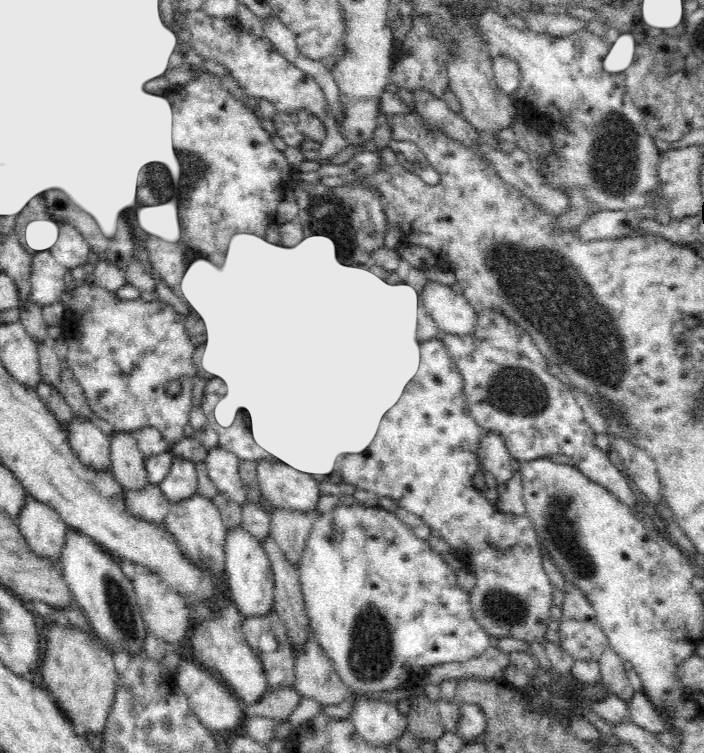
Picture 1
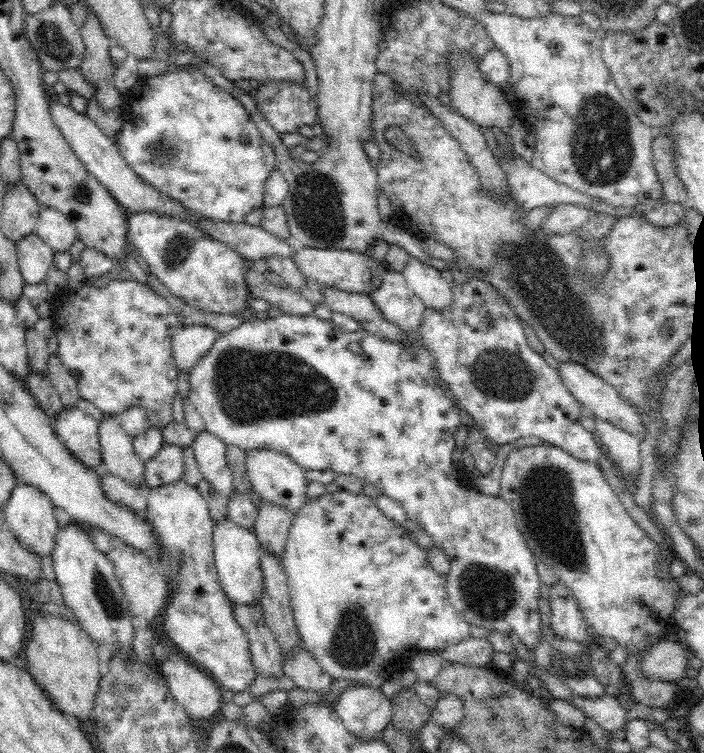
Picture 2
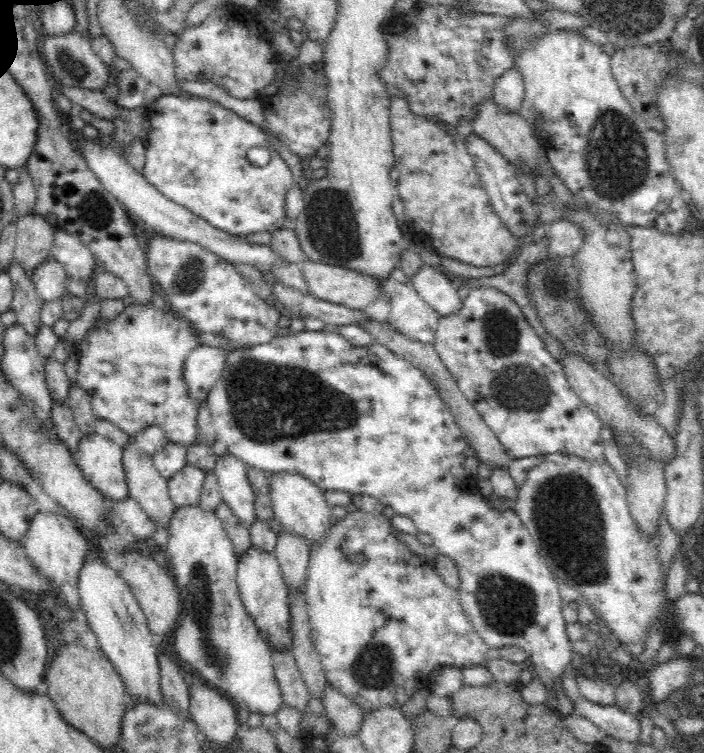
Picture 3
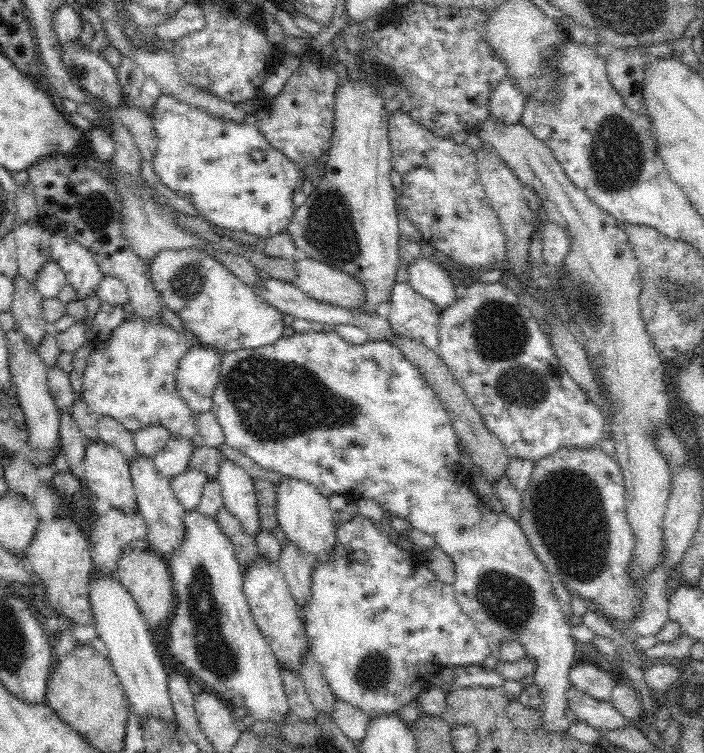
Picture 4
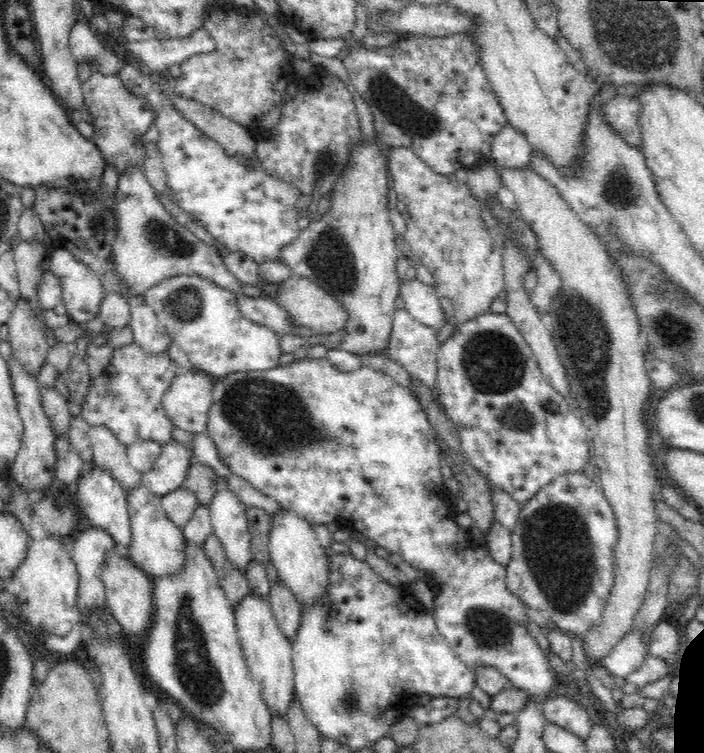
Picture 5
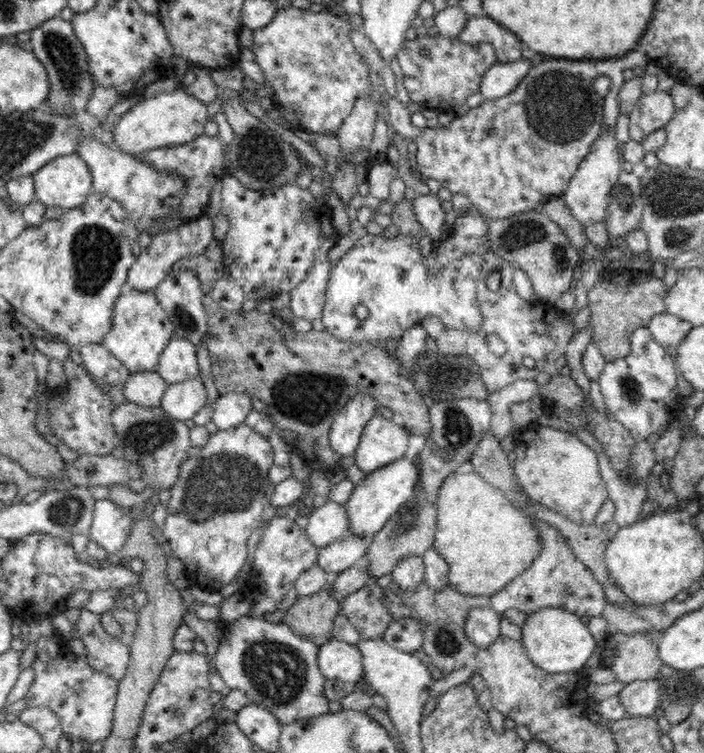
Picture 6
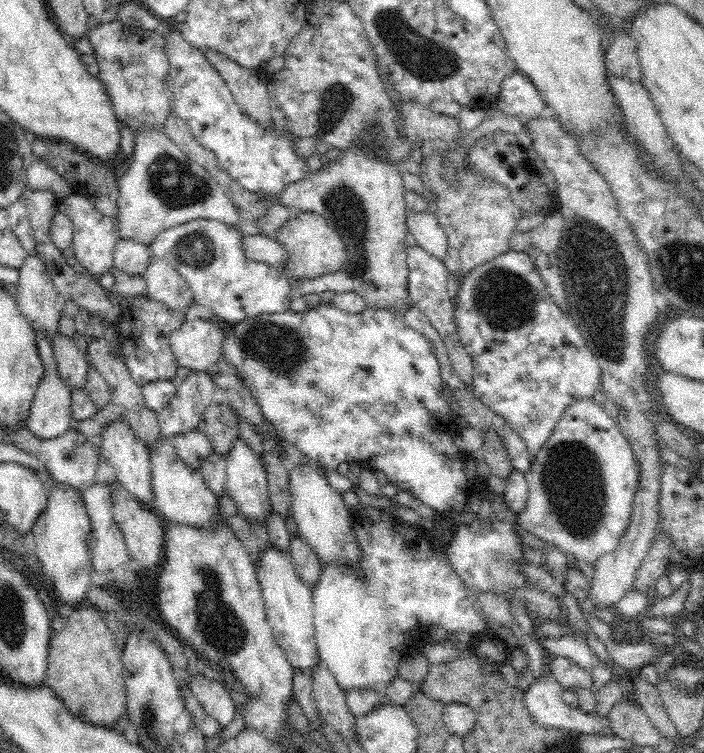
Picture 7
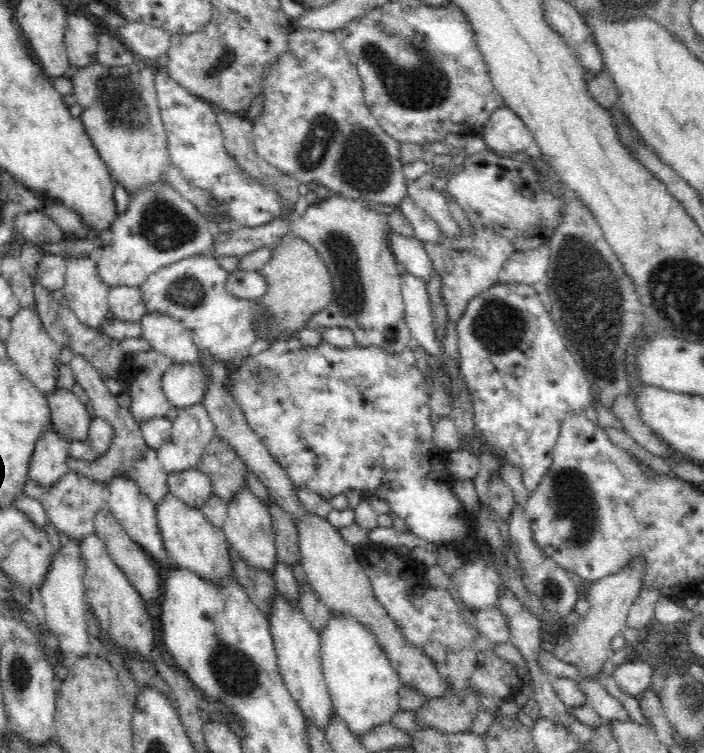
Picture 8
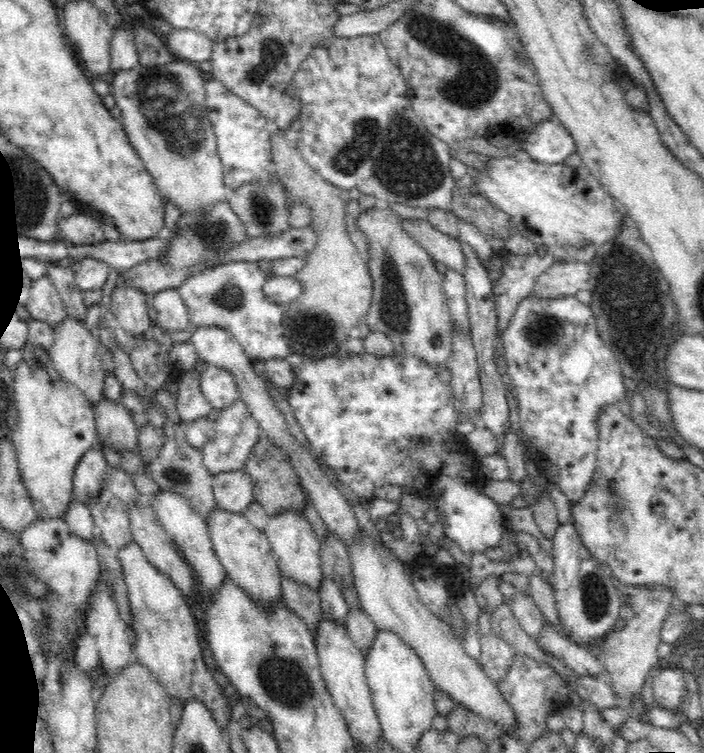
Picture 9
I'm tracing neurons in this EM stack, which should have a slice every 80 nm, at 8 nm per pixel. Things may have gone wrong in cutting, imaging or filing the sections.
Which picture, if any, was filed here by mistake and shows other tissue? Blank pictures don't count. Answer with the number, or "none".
6

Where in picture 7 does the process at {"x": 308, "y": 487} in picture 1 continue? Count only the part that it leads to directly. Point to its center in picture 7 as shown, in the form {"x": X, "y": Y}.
{"x": 323, "y": 520}

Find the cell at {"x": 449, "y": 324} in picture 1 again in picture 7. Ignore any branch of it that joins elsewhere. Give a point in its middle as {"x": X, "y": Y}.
{"x": 430, "y": 235}

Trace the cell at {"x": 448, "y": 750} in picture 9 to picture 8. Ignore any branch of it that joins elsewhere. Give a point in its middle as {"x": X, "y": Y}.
{"x": 385, "y": 736}

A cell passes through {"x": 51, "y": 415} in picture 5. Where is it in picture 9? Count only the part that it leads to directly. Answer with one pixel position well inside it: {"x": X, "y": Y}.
{"x": 115, "y": 426}

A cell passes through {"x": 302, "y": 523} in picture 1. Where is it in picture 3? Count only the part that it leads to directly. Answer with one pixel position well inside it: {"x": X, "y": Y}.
{"x": 292, "y": 553}

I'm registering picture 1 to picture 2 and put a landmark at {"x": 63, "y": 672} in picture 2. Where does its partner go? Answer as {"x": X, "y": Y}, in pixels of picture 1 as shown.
{"x": 82, "y": 692}

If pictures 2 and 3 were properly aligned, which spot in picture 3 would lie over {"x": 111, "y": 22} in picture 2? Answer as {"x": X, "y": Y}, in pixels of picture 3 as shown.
{"x": 124, "y": 41}

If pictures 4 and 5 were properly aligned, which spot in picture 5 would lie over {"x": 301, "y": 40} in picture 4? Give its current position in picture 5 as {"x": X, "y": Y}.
{"x": 310, "y": 65}

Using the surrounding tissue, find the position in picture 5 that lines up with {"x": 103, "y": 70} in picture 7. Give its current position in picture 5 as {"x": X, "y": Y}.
{"x": 94, "y": 127}

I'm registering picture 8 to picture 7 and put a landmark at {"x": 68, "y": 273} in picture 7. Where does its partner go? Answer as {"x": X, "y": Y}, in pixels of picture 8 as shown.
{"x": 60, "y": 316}

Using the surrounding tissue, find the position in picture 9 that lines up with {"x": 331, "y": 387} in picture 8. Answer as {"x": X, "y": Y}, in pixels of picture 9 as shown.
{"x": 373, "y": 391}

